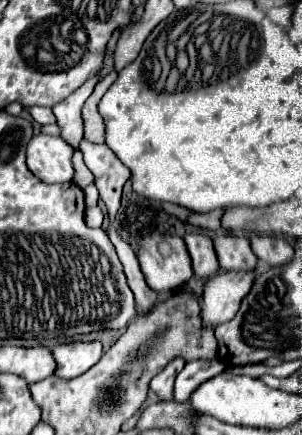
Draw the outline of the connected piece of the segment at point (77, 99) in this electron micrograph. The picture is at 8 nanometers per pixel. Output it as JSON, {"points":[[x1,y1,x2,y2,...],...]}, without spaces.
{"points":[[92,77,88,79,78,91,74,91,70,97,66,97,64,101,60,101,54,107,54,115,56,115,56,125,60,127,60,135,72,145,74,151,80,149,80,141,82,141,82,105,84,101,90,97,94,85,98,83,100,77]]}

